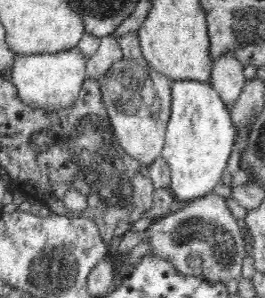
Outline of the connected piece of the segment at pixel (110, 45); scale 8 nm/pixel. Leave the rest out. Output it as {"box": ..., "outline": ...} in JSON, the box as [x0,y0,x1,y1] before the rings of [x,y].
{"box":[86,34,123,81],"outline":[[[115,34],[100,38],[98,51],[93,57],[88,58],[86,63],[87,79],[99,81],[117,60],[123,59],[119,38],[115,39],[114,37]]]}

